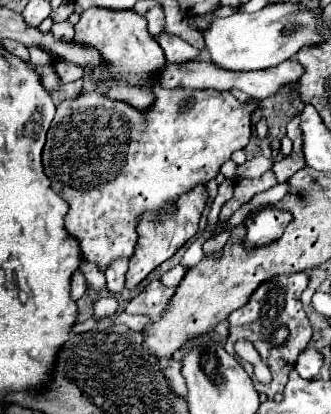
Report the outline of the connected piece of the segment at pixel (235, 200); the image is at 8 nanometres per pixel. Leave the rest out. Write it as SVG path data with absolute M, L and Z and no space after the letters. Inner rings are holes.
M267 171L263 173L261 177L257 179L241 179L235 183L235 191L233 191L233 197L223 205L221 209L221 215L219 215L219 223L217 223L217 231L221 233L221 221L229 219L239 207L243 207L255 193L261 193L265 189L271 189L273 185L277 185L277 179L273 175L273 171Z

